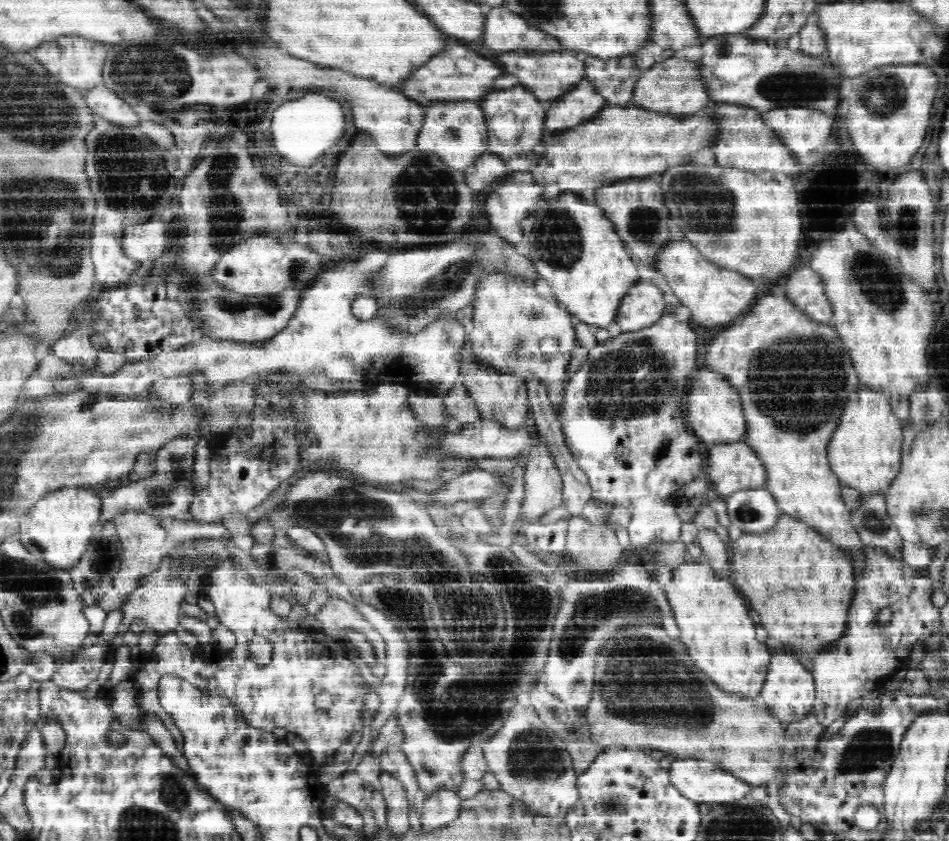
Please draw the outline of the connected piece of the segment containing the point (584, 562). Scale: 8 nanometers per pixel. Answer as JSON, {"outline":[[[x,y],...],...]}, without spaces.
{"outline":[[[582,514],[570,520],[566,554],[580,568],[612,570],[623,559],[622,550],[616,530],[606,520],[594,524]]]}

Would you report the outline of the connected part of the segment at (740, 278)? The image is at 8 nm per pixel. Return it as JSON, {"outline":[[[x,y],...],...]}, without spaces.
{"outline":[[[686,240],[672,242],[661,255],[658,272],[664,275],[670,289],[678,297],[680,304],[690,309],[690,321],[704,326],[721,326],[740,316],[746,316],[758,301],[758,286],[754,280],[746,278],[738,270],[720,268]]]}

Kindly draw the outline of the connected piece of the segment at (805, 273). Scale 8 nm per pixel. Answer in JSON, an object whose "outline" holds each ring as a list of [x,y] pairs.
{"outline":[[[806,266],[804,270],[794,272],[788,282],[787,294],[802,309],[806,306],[814,318],[822,318],[822,322],[830,322],[834,318],[834,304],[826,292],[826,280],[814,268]]]}

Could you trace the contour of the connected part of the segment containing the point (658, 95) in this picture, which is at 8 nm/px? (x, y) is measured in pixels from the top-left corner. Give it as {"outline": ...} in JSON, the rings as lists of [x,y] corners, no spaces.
{"outline":[[[671,56],[654,63],[644,70],[634,90],[634,104],[646,109],[664,111],[664,113],[695,113],[701,108],[708,107],[710,102],[710,87],[706,77],[702,75],[704,65],[698,60]]]}

